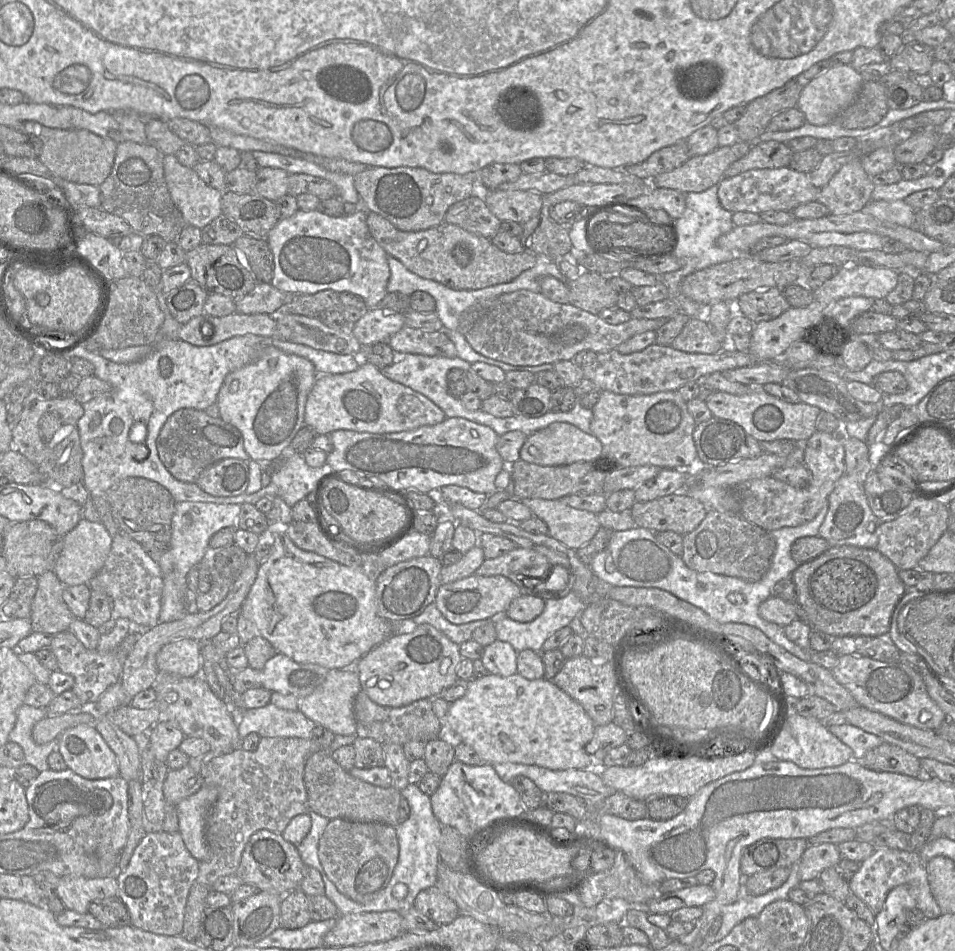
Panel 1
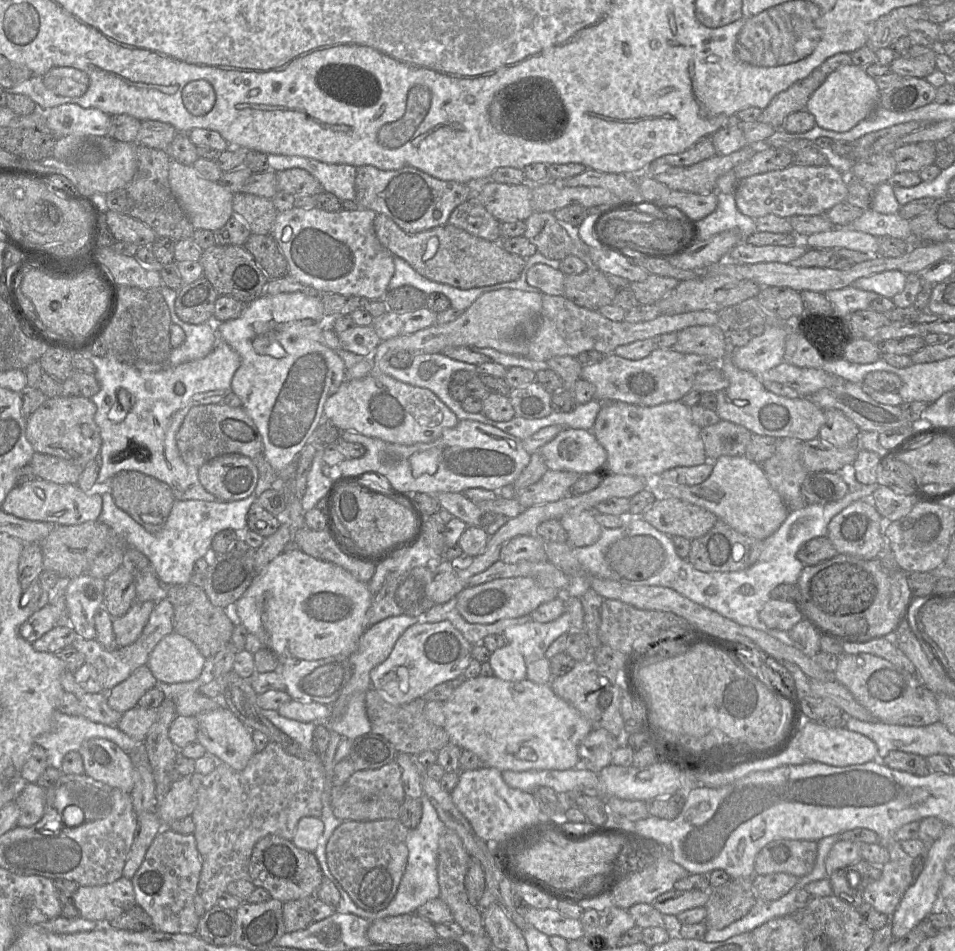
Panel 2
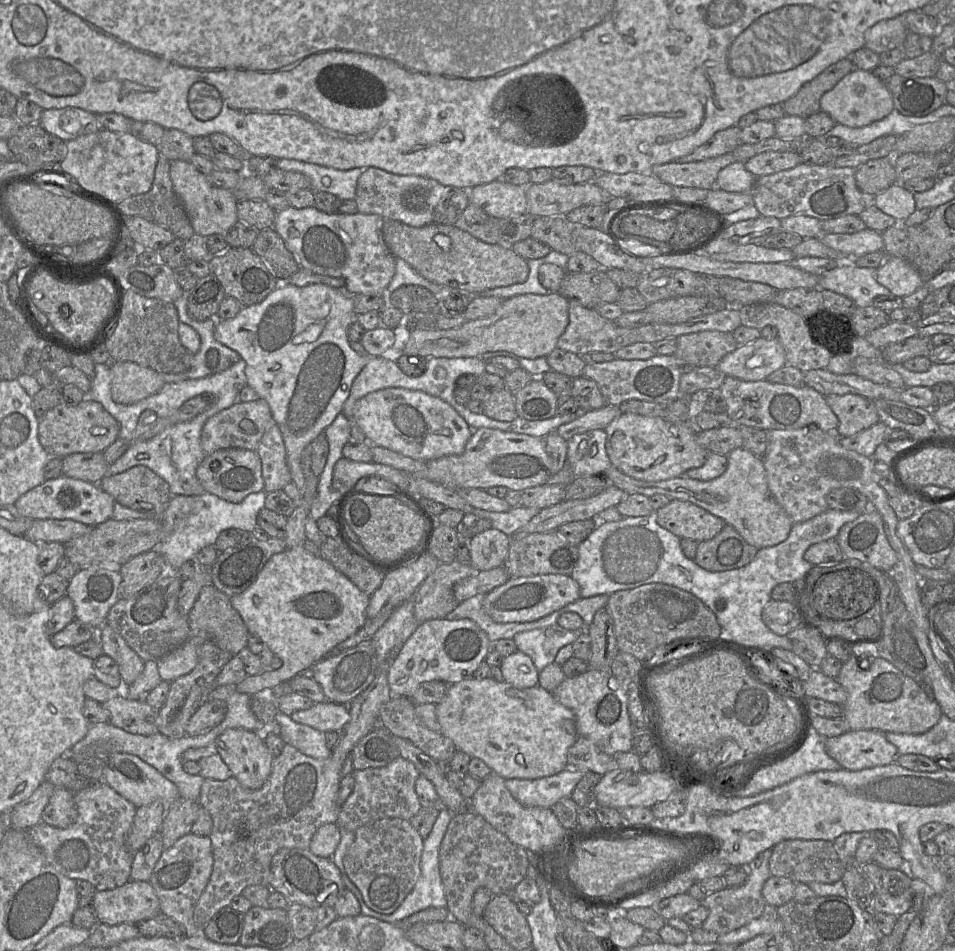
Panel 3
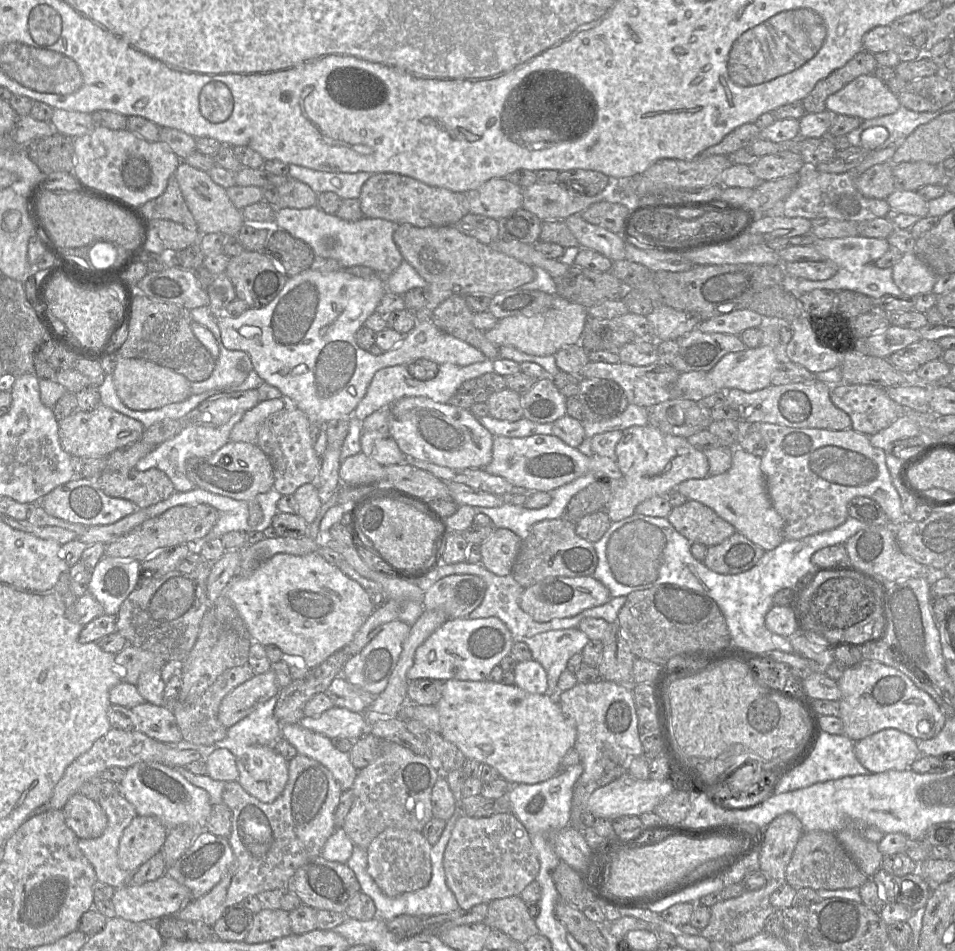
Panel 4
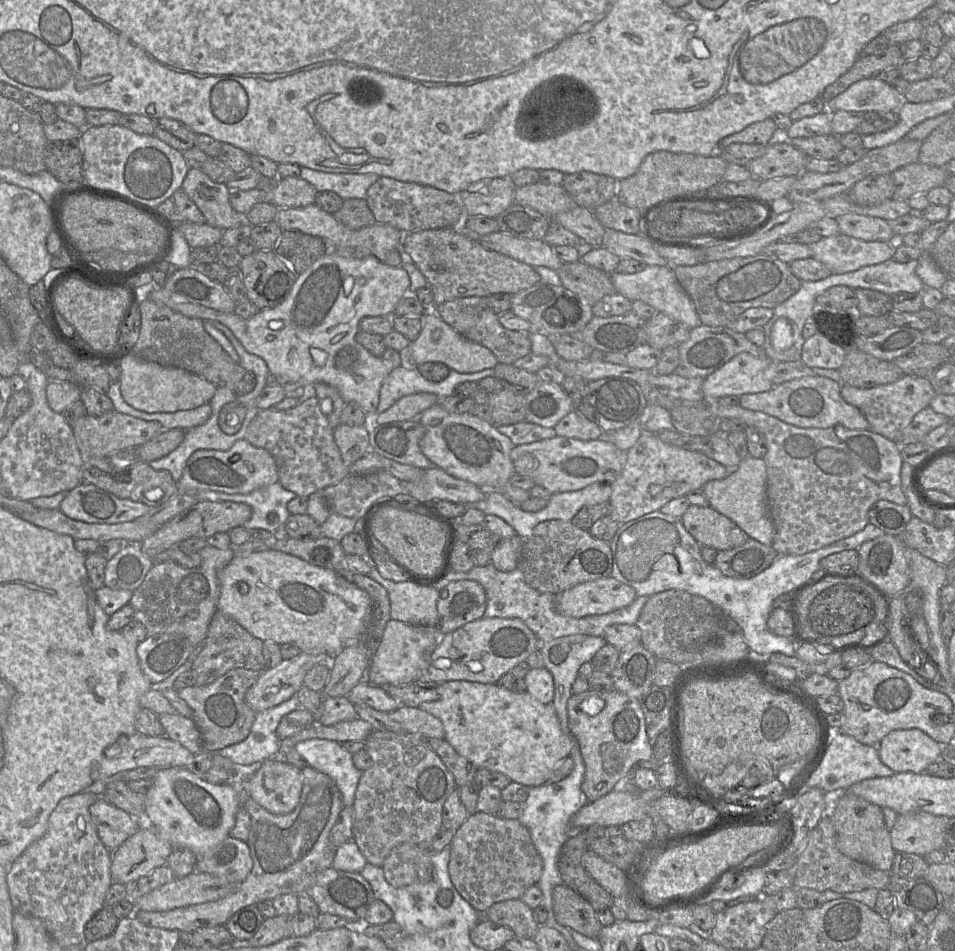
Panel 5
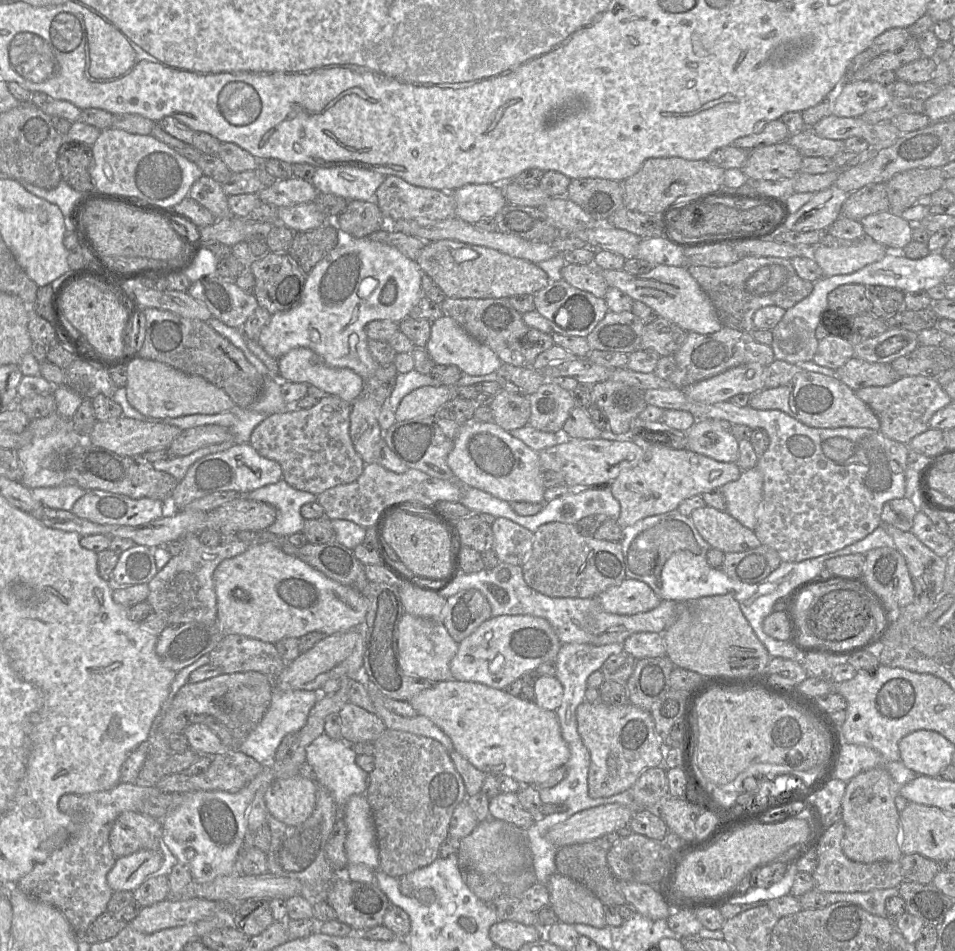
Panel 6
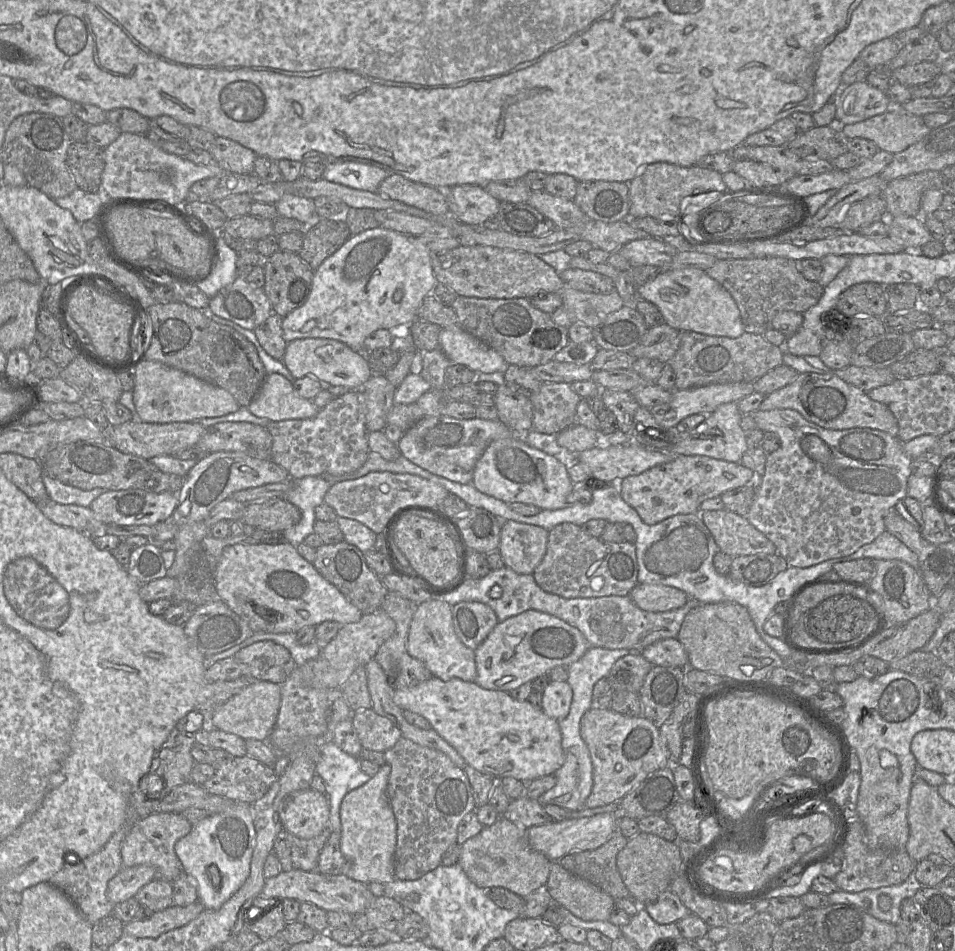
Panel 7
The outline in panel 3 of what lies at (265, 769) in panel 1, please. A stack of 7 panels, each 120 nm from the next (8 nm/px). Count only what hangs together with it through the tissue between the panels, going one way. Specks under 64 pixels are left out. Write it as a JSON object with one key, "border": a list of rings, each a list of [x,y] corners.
{"border":[[[392,656],[377,672],[368,688],[349,703],[350,720],[340,731],[339,742],[331,750],[331,755],[328,758],[312,758],[286,743],[281,754],[274,757],[271,773],[259,789],[245,789],[233,776],[223,781],[204,779],[198,804],[208,812],[213,822],[209,839],[212,844],[214,862],[208,884],[194,908],[194,920],[201,928],[219,910],[229,906],[235,897],[242,896],[242,891],[246,887],[253,885],[269,886],[270,864],[278,850],[282,848],[309,849],[311,839],[320,826],[328,823],[336,824],[338,820],[336,798],[341,778],[341,767],[353,746],[375,729],[379,723],[380,708],[394,696],[389,688],[387,678],[391,664]]]}

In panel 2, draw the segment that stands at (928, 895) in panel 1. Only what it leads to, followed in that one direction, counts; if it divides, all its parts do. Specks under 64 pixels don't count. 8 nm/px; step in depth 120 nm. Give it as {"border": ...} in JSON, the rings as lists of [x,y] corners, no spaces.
{"border":[[[890,859],[881,865],[882,875],[863,889],[863,902],[888,916],[896,911],[907,889],[913,884],[912,860]]]}

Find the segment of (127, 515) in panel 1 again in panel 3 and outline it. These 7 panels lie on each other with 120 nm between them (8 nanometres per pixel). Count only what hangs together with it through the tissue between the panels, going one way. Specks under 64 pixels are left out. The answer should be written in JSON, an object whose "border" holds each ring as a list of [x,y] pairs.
{"border":[[[145,466],[105,475],[97,485],[120,505],[154,515],[150,519],[159,519],[173,496],[169,484]]]}

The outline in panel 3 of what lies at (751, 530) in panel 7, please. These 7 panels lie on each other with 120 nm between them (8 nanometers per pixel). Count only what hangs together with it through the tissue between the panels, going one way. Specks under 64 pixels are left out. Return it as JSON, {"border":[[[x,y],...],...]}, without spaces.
{"border":[[[672,499],[654,512],[658,524],[678,536],[696,542],[709,540],[724,527],[725,522],[705,509],[689,502]]]}

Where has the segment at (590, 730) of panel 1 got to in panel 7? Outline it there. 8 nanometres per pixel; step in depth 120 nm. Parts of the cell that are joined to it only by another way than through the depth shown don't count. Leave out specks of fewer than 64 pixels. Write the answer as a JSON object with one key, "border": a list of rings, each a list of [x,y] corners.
{"border":[[[432,676],[415,686],[394,691],[394,703],[402,710],[410,710],[426,718],[442,738],[462,756],[465,762],[491,778],[514,777],[524,783],[552,775],[565,762],[562,735],[557,720],[547,716],[530,702],[517,701],[508,692],[488,690],[475,682],[459,678],[444,681]]]}

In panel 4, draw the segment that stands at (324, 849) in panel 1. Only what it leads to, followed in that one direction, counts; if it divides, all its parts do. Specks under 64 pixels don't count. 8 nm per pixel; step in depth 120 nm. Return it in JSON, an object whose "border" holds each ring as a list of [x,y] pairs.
{"border":[[[387,828],[366,849],[367,871],[382,892],[389,897],[414,892],[426,887],[432,876],[430,851],[432,845],[421,832]]]}

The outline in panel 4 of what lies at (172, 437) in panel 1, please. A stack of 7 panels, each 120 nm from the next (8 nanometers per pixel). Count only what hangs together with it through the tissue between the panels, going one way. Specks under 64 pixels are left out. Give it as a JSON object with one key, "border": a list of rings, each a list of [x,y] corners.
{"border":[[[285,398],[260,401],[256,406],[247,410],[233,426],[229,434],[229,441],[257,444],[258,431],[264,420],[284,409],[287,402]]]}

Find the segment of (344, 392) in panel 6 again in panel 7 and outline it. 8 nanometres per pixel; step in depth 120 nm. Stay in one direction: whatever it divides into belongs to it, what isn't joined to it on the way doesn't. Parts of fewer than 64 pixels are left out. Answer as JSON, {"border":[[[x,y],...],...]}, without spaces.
{"border":[[[302,338],[289,342],[282,362],[295,379],[313,376],[321,383],[351,390],[361,388],[374,374],[367,354],[356,352],[344,343],[328,338]]]}

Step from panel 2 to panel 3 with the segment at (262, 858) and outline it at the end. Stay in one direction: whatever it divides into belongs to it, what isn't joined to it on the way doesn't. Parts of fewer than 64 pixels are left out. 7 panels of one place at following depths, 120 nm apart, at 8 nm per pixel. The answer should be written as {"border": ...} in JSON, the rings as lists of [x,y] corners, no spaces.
{"border":[[[282,848],[275,853],[270,864],[269,887],[282,894],[289,904],[298,903],[312,909],[333,907],[346,889],[340,870],[329,858],[298,848]]]}

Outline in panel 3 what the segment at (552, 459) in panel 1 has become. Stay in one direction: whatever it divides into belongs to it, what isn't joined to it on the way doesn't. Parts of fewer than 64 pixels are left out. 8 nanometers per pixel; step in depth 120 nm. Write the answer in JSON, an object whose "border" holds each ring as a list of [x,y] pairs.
{"border":[[[602,429],[574,435],[567,441],[567,463],[571,466],[573,477],[595,476],[599,472],[606,471],[611,467],[605,443],[606,433]]]}

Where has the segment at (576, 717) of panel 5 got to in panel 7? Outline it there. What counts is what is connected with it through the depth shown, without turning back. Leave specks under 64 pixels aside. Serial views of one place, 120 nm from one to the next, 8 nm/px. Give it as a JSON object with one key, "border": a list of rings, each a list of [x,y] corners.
{"border":[[[591,708],[581,718],[580,734],[589,749],[593,767],[593,787],[584,809],[621,800],[649,774],[673,763],[659,728],[644,716],[630,717],[611,709]]]}

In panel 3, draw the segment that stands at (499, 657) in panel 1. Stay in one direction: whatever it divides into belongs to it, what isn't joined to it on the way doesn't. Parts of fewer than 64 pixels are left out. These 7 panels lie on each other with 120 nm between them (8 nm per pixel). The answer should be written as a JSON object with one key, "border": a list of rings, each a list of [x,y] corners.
{"border":[[[519,650],[505,656],[500,668],[504,681],[517,688],[530,688],[538,685],[539,671],[531,658]]]}

